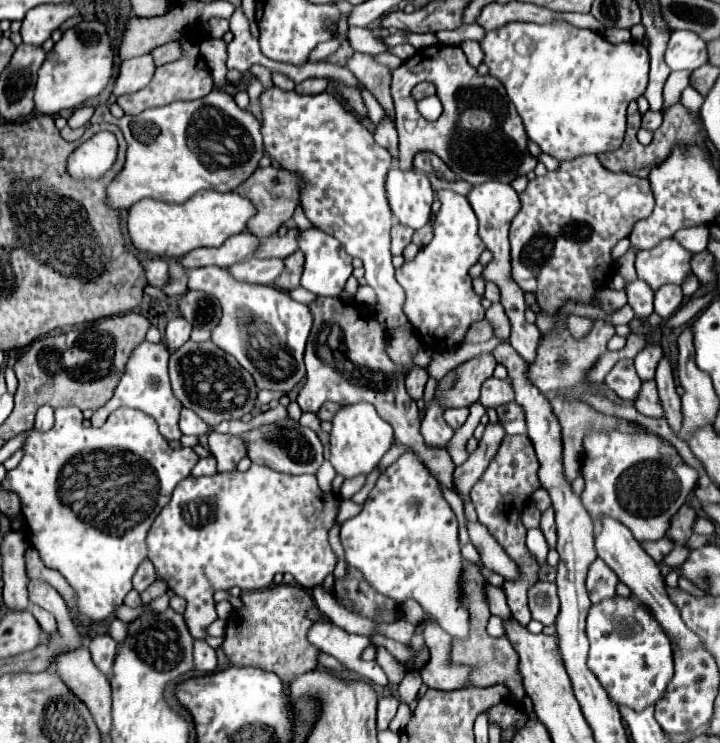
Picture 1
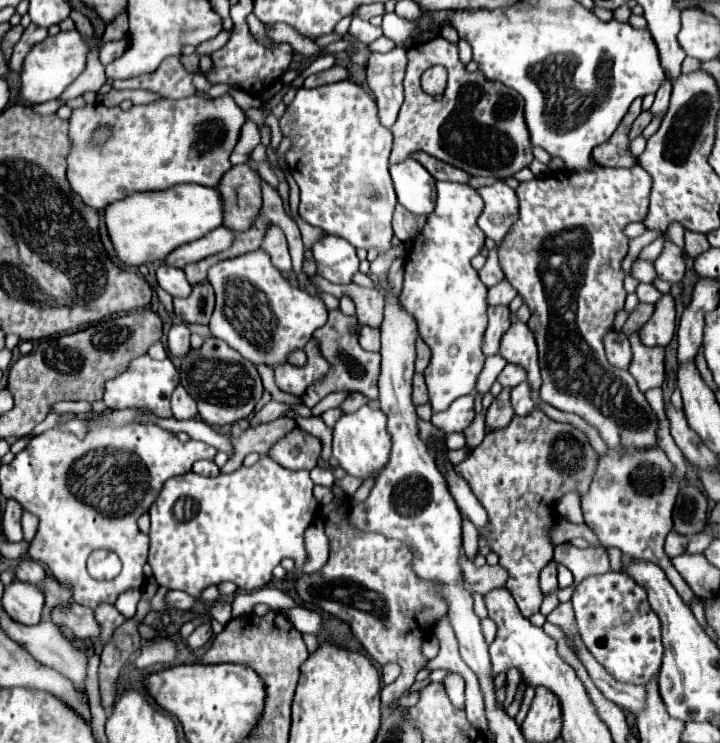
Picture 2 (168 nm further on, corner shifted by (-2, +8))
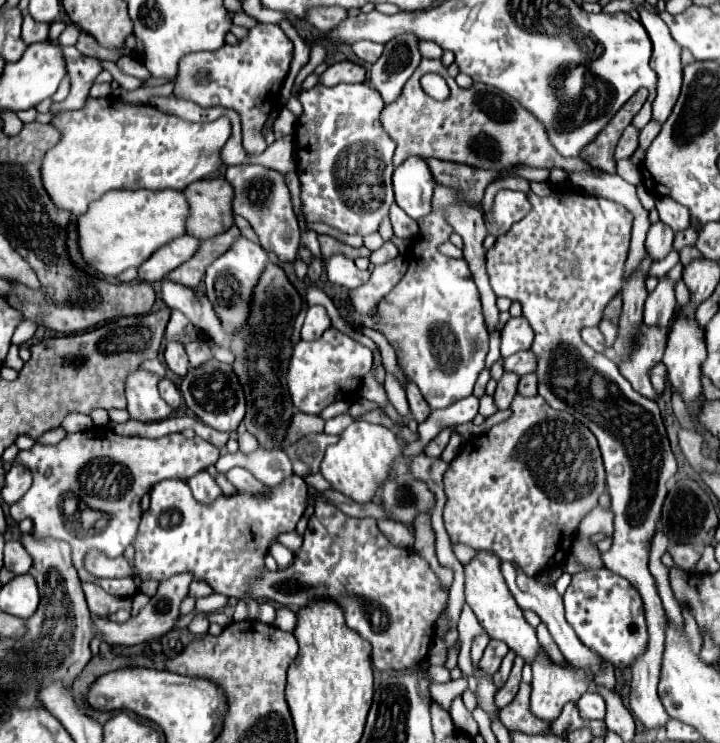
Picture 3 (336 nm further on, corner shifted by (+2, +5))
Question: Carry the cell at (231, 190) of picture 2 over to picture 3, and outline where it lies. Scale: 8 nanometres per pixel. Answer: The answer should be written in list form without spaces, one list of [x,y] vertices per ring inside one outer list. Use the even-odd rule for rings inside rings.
[[[205,178],[193,182],[183,192],[191,204],[191,218],[187,218],[187,234],[207,240],[223,234],[233,224],[233,188],[223,178]]]

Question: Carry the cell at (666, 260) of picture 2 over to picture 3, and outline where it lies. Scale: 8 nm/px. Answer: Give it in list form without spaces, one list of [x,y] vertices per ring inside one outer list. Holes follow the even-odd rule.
[[[663,222],[651,224],[651,228],[647,232],[645,248],[647,248],[647,252],[651,254],[653,260],[661,260],[673,248],[673,230]]]

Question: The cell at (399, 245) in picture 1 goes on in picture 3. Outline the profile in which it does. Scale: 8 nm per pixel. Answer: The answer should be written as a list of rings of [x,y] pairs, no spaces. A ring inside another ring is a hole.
[[[397,204],[391,206],[391,224],[395,230],[395,236],[405,238],[405,240],[413,240],[419,234],[419,224],[417,220],[413,220],[411,216],[407,216]]]

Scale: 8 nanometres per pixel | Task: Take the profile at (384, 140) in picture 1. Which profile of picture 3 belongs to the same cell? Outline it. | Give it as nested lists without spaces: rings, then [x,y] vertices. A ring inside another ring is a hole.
[[[399,34],[399,36],[391,38],[391,42],[385,44],[383,56],[371,66],[371,86],[381,92],[385,104],[393,102],[401,94],[401,88],[411,78],[411,74],[415,72],[419,62],[421,62],[419,38],[415,38],[415,34]]]

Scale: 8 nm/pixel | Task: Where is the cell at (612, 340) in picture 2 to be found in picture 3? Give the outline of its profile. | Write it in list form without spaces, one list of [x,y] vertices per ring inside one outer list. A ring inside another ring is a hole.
[[[593,326],[593,328],[583,328],[583,330],[581,330],[581,338],[583,338],[583,342],[587,342],[593,350],[597,350],[597,352],[603,352],[603,350],[605,350],[603,334],[599,332],[597,326]]]

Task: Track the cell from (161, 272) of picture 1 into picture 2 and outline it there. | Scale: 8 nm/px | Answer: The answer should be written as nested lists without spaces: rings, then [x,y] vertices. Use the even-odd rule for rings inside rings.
[[[161,263],[155,269],[155,277],[159,285],[171,295],[171,297],[187,297],[191,293],[191,285],[185,279],[185,273],[177,267],[171,267],[167,263]]]

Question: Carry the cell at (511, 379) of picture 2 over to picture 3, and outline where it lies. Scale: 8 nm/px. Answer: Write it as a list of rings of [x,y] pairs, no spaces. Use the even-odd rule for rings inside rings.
[[[521,350],[519,354],[513,354],[511,358],[507,358],[503,366],[505,370],[525,376],[529,372],[535,372],[535,354],[531,354],[531,350]]]

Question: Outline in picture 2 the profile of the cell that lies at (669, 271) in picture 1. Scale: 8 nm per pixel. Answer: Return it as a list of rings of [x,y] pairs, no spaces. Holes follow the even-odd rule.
[[[637,259],[631,269],[631,277],[635,277],[641,283],[653,283],[657,279],[655,275],[655,263],[647,259]]]

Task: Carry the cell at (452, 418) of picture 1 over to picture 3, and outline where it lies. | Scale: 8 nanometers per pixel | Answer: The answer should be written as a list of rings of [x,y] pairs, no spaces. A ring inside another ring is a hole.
[[[467,396],[455,404],[451,404],[449,408],[443,410],[433,410],[431,416],[419,424],[419,436],[417,441],[411,442],[404,449],[407,457],[420,454],[429,440],[433,440],[443,428],[451,428],[455,424],[467,424],[475,418],[479,408],[479,398],[475,396]]]

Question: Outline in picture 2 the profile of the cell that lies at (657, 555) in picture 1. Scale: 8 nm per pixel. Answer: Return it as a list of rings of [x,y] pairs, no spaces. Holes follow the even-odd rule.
[[[671,531],[667,535],[667,541],[665,541],[665,553],[669,557],[677,557],[681,553],[685,553],[685,547],[687,547],[687,537],[679,535],[677,531]]]

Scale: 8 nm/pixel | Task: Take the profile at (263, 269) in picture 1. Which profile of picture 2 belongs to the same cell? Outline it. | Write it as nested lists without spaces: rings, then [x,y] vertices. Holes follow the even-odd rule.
[[[271,225],[267,235],[267,239],[263,239],[261,249],[267,251],[267,255],[271,257],[273,265],[279,271],[291,271],[291,257],[289,257],[289,249],[287,249],[287,239],[283,235],[283,231],[277,225]]]

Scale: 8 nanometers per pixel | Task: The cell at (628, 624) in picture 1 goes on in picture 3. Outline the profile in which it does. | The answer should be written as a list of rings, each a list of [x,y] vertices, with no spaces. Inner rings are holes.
[[[607,568],[583,570],[573,574],[569,588],[563,594],[567,622],[577,632],[579,640],[595,650],[601,658],[617,668],[629,668],[647,646],[645,612],[639,592],[619,574]]]

